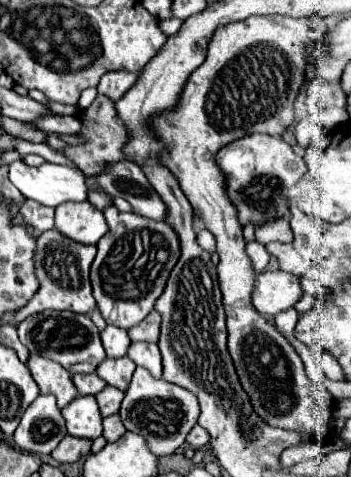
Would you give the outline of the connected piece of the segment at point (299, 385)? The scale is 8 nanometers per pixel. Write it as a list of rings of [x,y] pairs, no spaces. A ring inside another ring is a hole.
[[[250,16],[240,22],[232,22],[226,26],[220,26],[210,44],[208,44],[208,56],[200,68],[196,68],[190,78],[186,80],[178,104],[168,110],[160,112],[150,120],[150,126],[154,128],[154,134],[164,144],[164,150],[158,154],[158,160],[174,172],[178,178],[186,198],[194,206],[194,216],[200,224],[204,224],[206,230],[210,230],[216,236],[218,242],[218,280],[224,296],[224,310],[226,310],[226,326],[228,326],[228,348],[230,356],[234,360],[234,366],[238,368],[238,378],[242,380],[242,386],[246,388],[254,410],[262,420],[266,420],[270,426],[280,426],[286,430],[298,430],[304,434],[306,440],[320,440],[320,434],[324,432],[324,424],[330,420],[334,410],[334,398],[326,388],[316,386],[304,370],[304,364],[296,350],[288,344],[288,340],[272,328],[260,312],[252,306],[252,288],[254,288],[254,268],[246,256],[246,242],[242,236],[242,224],[238,220],[236,206],[228,198],[226,190],[226,176],[222,176],[222,170],[216,164],[216,154],[222,146],[240,140],[244,136],[250,136],[252,132],[262,132],[270,136],[280,136],[288,126],[294,122],[294,108],[292,98],[296,98],[302,82],[304,82],[304,70],[306,70],[306,54],[302,48],[308,42],[322,40],[326,32],[324,20],[318,16],[308,18],[290,18],[290,16]]]

